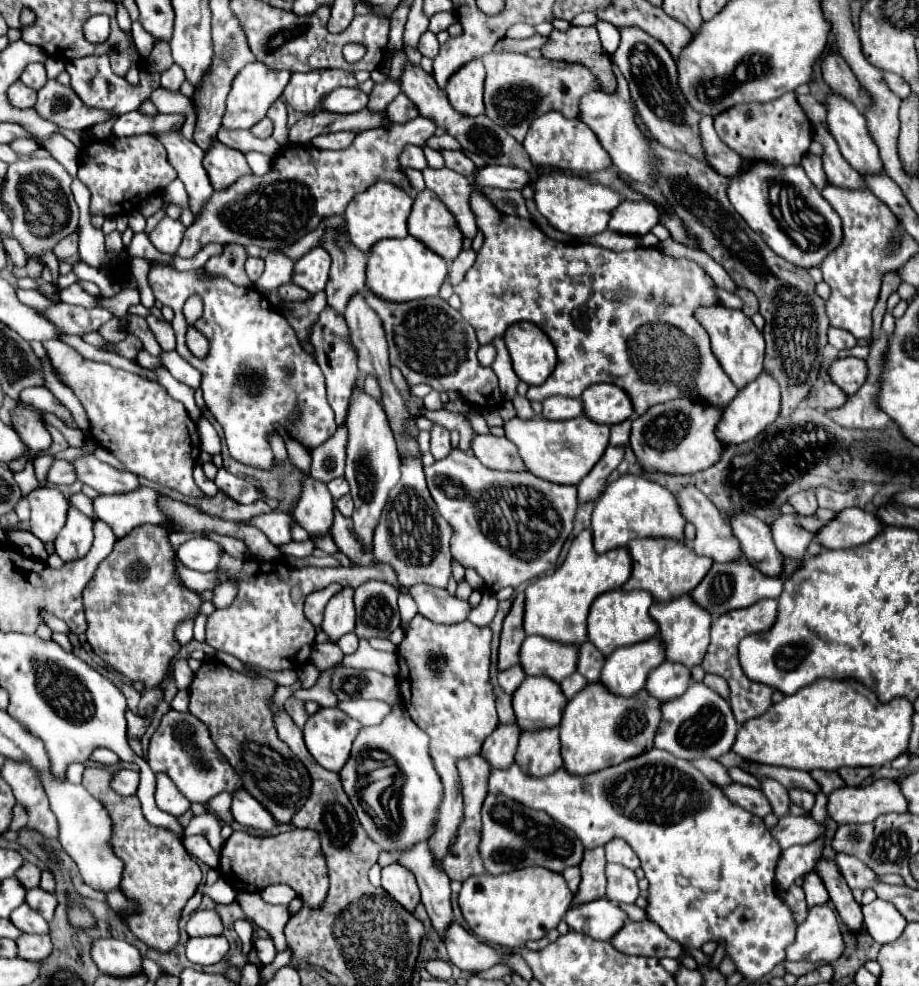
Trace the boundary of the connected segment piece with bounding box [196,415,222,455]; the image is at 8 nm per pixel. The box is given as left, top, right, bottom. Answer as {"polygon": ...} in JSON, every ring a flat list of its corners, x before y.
{"polygon":[[200,415,200,419,198,419,198,435,200,435,200,445,202,445,202,449,206,451,206,453,210,453,210,455,216,455,216,453,220,453,220,437,218,437,218,433,216,433,216,429,212,427,212,423,204,417,204,415]]}

